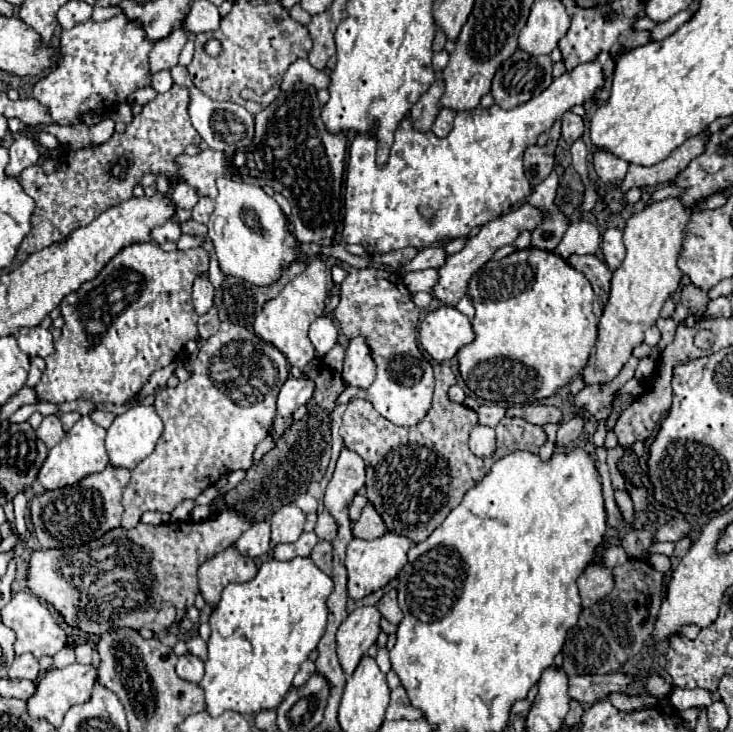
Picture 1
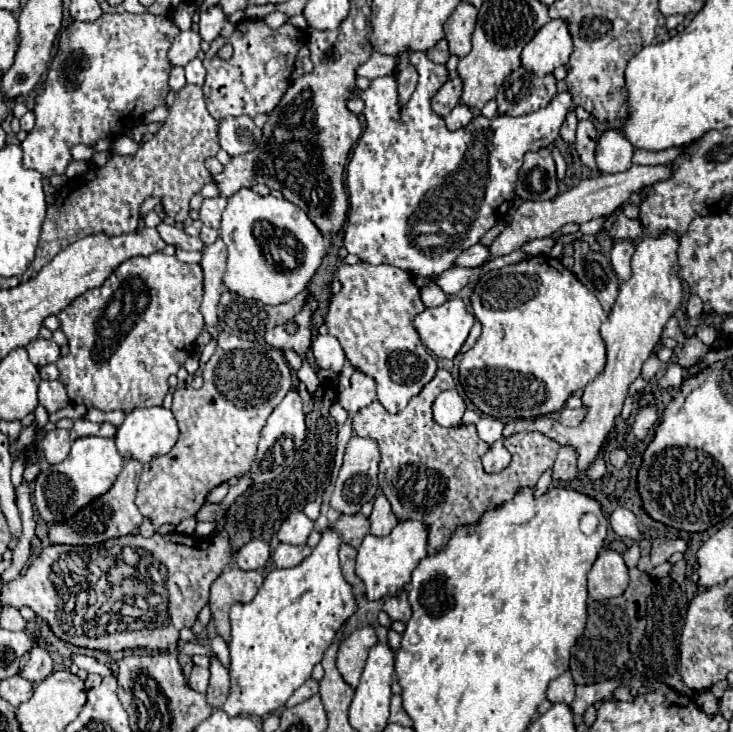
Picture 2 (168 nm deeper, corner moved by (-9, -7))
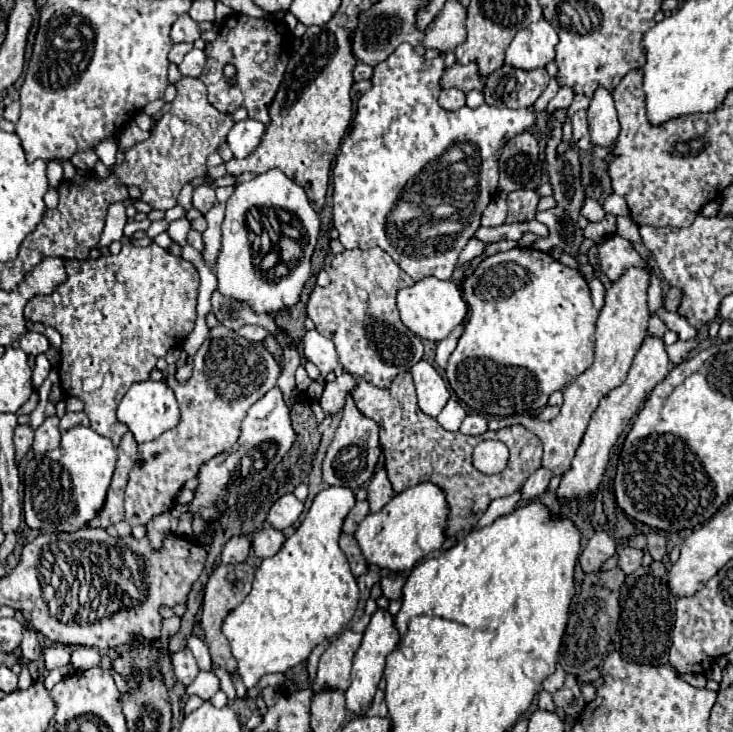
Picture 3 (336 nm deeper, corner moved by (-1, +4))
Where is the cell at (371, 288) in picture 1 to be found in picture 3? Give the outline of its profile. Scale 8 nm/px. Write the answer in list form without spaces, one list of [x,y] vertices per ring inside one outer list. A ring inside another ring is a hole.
[[[374,247],[368,251],[352,249],[352,251],[344,251],[344,253],[336,255],[330,263],[328,275],[332,279],[330,285],[328,287],[314,287],[314,291],[308,299],[308,317],[314,321],[316,331],[320,335],[334,341],[338,359],[348,373],[358,375],[358,377],[366,379],[368,383],[372,383],[380,389],[388,389],[396,375],[410,371],[412,365],[416,365],[424,355],[424,345],[422,345],[420,337],[414,335],[400,321],[398,307],[396,307],[396,293],[404,287],[414,285],[412,277],[408,277],[394,263],[394,259],[386,251],[382,251],[380,247]]]

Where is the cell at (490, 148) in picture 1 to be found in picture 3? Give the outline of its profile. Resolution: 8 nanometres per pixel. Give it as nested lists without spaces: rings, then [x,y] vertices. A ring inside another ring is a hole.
[[[410,43],[398,45],[396,51],[386,61],[382,61],[374,67],[372,87],[358,101],[352,129],[342,139],[340,153],[336,157],[334,169],[332,169],[332,173],[334,173],[334,181],[332,181],[332,185],[334,185],[334,227],[340,233],[340,237],[338,237],[340,243],[346,249],[372,249],[372,247],[384,249],[398,263],[398,267],[404,269],[414,281],[422,281],[430,275],[436,277],[436,279],[450,279],[452,277],[452,271],[456,269],[460,251],[464,249],[464,245],[472,239],[472,235],[480,227],[480,223],[478,223],[480,215],[488,207],[492,197],[496,195],[496,187],[498,187],[498,151],[514,135],[528,131],[536,123],[536,113],[528,107],[526,109],[504,109],[504,107],[480,105],[476,109],[460,107],[458,111],[444,111],[438,105],[438,97],[441,91],[440,79],[444,69],[446,69],[446,65],[444,65],[442,57],[426,59],[424,55],[418,55]]]

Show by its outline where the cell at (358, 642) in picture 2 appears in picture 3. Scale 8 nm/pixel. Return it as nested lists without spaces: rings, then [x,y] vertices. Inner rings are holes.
[[[346,629],[330,643],[330,647],[320,657],[318,673],[314,679],[314,691],[322,687],[330,687],[338,691],[348,689],[352,657],[358,651],[360,641],[362,641],[362,633]]]

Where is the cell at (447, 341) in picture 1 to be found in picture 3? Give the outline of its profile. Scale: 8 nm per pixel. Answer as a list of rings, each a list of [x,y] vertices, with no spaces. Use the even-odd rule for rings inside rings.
[[[426,277],[424,281],[418,281],[412,287],[400,289],[398,311],[400,311],[402,323],[412,333],[428,341],[442,341],[466,317],[468,307],[460,295],[460,289],[452,281],[440,281],[436,277]]]

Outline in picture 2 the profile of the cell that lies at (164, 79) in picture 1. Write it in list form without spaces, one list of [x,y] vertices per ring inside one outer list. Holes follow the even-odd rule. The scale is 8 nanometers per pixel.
[[[174,66],[170,72],[170,86],[174,92],[178,92],[180,88],[184,88],[186,80],[184,80],[184,68],[182,66]]]

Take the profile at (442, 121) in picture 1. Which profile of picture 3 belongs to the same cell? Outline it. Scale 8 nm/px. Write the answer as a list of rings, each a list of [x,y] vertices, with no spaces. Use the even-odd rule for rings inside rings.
[[[442,89],[440,91],[440,107],[446,111],[456,111],[466,105],[466,93],[460,89]]]

